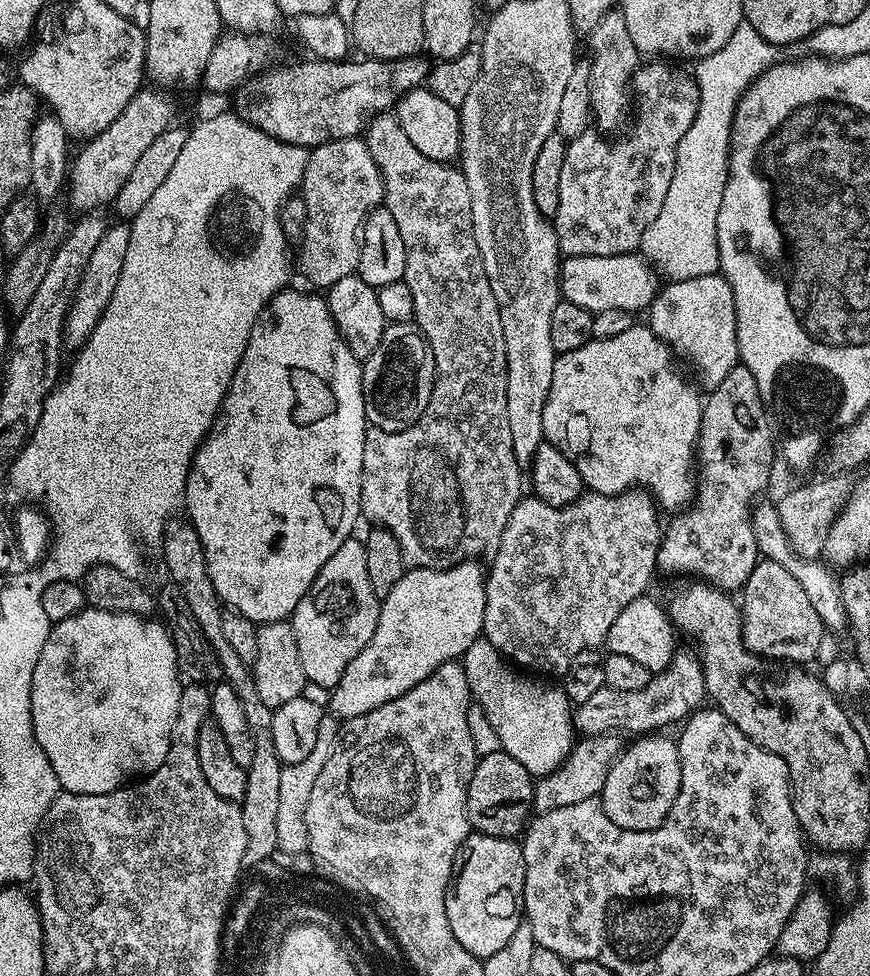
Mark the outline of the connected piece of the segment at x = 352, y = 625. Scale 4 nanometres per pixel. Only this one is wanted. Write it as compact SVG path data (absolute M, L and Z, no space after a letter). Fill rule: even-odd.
M349 538L330 554L326 566L318 570L310 590L298 602L298 606L292 611L290 623L294 630L294 638L298 642L298 658L302 660L302 670L305 681L309 685L317 684L320 688L331 690L342 678L346 666L355 656L374 638L374 630L378 626L378 614L380 613L381 597L374 594L370 586L370 574L366 574L366 550L359 539Z

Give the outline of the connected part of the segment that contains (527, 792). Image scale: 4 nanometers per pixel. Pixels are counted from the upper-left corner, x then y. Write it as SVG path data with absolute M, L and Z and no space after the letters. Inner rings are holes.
M503 750L479 757L474 774L468 779L464 803L471 831L507 840L519 837L530 823L535 798L534 778L518 758Z

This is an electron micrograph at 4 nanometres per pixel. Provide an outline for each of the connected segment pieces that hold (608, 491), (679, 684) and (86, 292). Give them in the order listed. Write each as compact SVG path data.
M640 322L633 323L630 330L625 330L622 334L615 335L614 338L591 339L578 350L570 350L557 355L554 362L554 378L550 382L550 394L546 398L546 406L542 410L544 439L558 450L562 450L562 454L566 454L566 458L570 458L570 462L574 462L574 470L578 470L585 489L603 496L617 496L635 489L639 485L641 489L650 493L652 499L661 509L676 508L672 510L683 510L688 507L694 496L694 461L696 460L696 439L700 437L702 396L699 396L694 389L684 385L683 378L672 369L672 360L674 361L672 349L667 344L662 343L652 333L651 328Z
M677 651L663 672L653 675L642 690L614 690L605 687L597 690L586 702L575 705L574 724L584 736L605 734L652 734L664 730L667 724L683 721L705 703L704 669L695 651Z
M116 222L102 234L98 246L90 250L90 258L86 262L86 270L82 274L82 282L78 286L76 296L72 299L70 310L64 323L64 347L78 350L94 334L94 326L102 318L106 306L110 306L110 298L114 298L114 289L118 287L118 278L122 274L122 266L126 262L126 246L130 246L130 227L127 223Z

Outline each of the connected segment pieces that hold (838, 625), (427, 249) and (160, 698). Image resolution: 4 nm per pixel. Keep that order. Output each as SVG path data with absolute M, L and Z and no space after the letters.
M771 499L763 500L753 503L750 513L754 542L758 546L760 556L765 560L778 562L778 566L786 566L786 570L790 570L790 574L794 574L795 580L801 584L803 592L810 597L810 603L814 605L814 610L818 610L818 618L822 618L822 622L833 633L840 634L840 631L845 631L848 628L848 616L844 613L837 573L823 559L802 559L790 546L790 538L786 538L786 530L782 530L782 520L778 518L775 503Z
M391 111L381 112L372 117L368 121L363 133L362 139L364 145L370 150L370 158L374 158L374 162L378 166L378 170L382 174L382 182L384 183L384 198L382 201L383 207L387 208L390 215L394 218L394 222L398 222L398 234L402 234L402 246L406 250L406 267L404 267L404 284L410 290L412 295L412 320L414 321L420 333L424 335L424 341L428 343L428 349L432 352L432 361L436 364L436 379L432 386L432 393L426 402L426 410L420 416L420 420L416 424L411 424L406 430L401 432L387 432L381 428L369 427L364 434L364 449L362 450L362 470L360 471L360 511L365 517L369 516L372 519L373 525L390 530L390 534L394 534L394 538L398 538L398 546L402 550L402 558L408 568L450 568L453 564L460 564L464 560L476 560L484 556L491 558L496 555L498 546L500 545L500 535L506 530L506 522L510 522L510 514L514 514L514 506L522 498L520 492L520 472L522 466L517 463L514 458L514 450L510 446L510 422L506 419L506 378L508 377L508 367L506 366L506 350L504 349L504 339L502 338L502 322L498 314L498 302L494 298L494 294L490 290L490 282L486 278L486 270L482 262L482 254L478 250L478 242L472 233L472 211L470 210L470 190L466 186L466 178L464 173L460 171L459 167L453 166L448 162L441 162L438 160L431 160L426 158L424 154L418 154L410 143L410 138L406 138L406 130L402 130L402 126L396 121L395 115Z
M86 606L82 611L67 616L64 620L55 621L48 629L46 646L42 646L42 654L38 654L38 666L34 668L32 689L30 690L30 711L34 738L42 750L46 750L46 758L50 758L50 766L54 766L54 774L58 778L61 789L74 794L106 794L121 787L131 776L147 778L158 766L170 760L172 746L172 727L178 718L178 702L182 681L180 671L176 668L176 647L172 644L171 631L159 619L136 616L132 612L111 612Z

